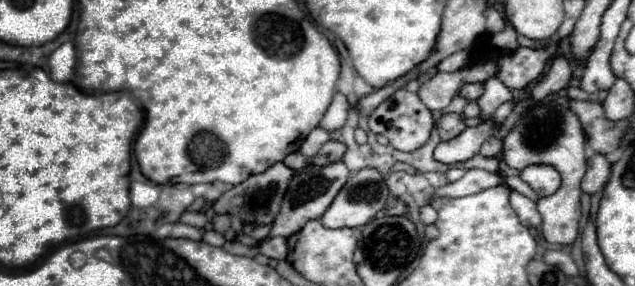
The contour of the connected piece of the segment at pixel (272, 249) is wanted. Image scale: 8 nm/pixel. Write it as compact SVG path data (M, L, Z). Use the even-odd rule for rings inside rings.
M270 237L266 243L262 243L262 245L258 245L258 247L248 247L244 255L254 257L256 253L262 253L262 255L272 257L272 259L286 259L288 243L286 243L284 237Z

